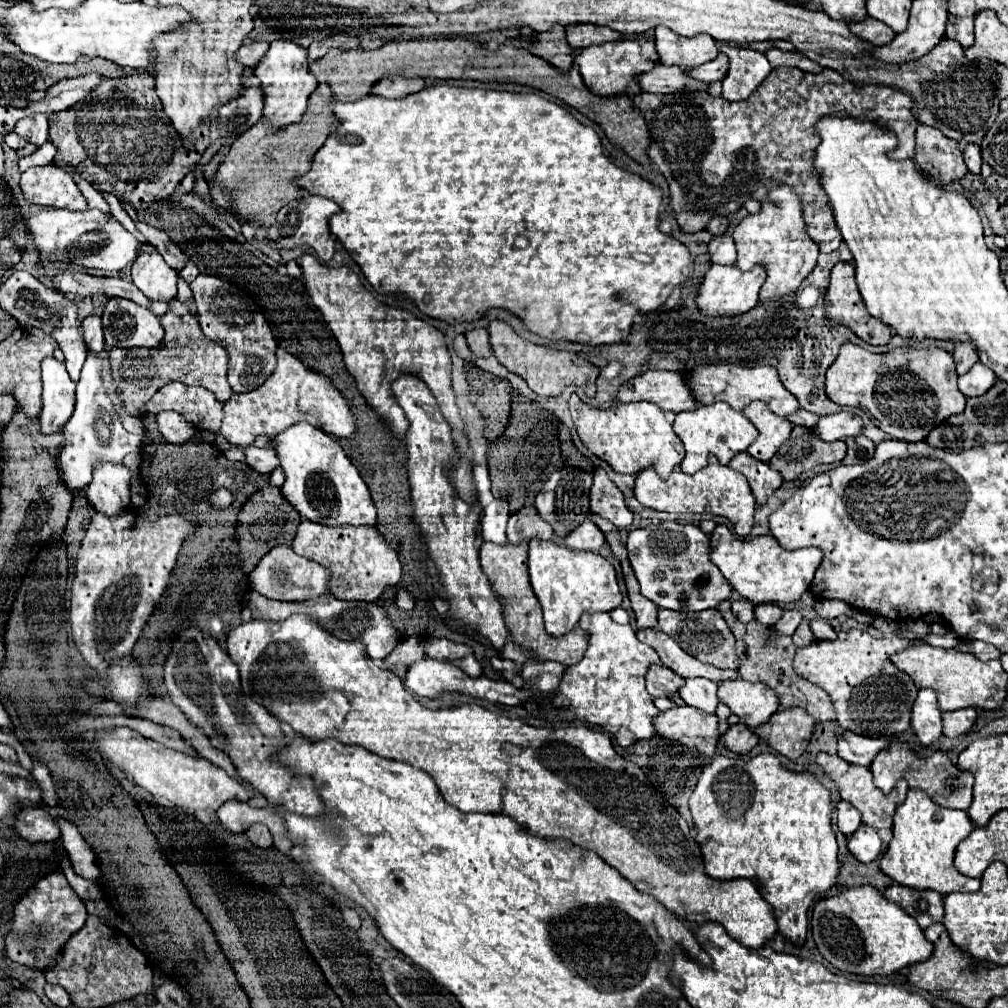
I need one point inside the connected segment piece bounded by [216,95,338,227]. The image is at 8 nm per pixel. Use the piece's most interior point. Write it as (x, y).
(260, 171)

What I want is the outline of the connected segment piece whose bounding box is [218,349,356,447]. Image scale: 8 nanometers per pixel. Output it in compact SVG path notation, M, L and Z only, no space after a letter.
M278 349L276 357L278 367L258 389L248 393L232 393L232 397L224 403L224 419L218 433L228 443L246 447L254 443L258 435L274 437L298 421L308 421L334 439L352 439L356 435L356 421L346 397L334 387L332 379L326 373L312 371L284 349Z

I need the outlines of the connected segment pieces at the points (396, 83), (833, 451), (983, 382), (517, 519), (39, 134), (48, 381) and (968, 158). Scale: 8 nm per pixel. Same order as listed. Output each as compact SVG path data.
M384 77L378 81L372 89L374 95L386 97L386 99L402 99L412 93L418 93L420 89L426 87L426 81L420 77Z
M794 427L788 441L784 441L778 453L770 459L770 467L776 469L784 481L796 479L802 471L810 471L820 463L834 463L846 457L844 441L822 441L810 427Z
M978 361L970 367L970 371L958 377L958 389L966 397L976 397L976 395L986 393L994 385L994 381L996 381L996 373Z
M528 505L510 515L506 535L512 543L518 543L522 539L532 539L532 537L552 539L554 529L548 525L548 521L544 521L540 517L540 513L536 511L534 505Z
M34 113L16 123L14 131L30 143L42 145L48 139L48 113Z
M46 357L42 361L42 413L40 427L42 433L52 433L66 425L74 409L74 383L70 381L66 367L56 357Z
M968 143L966 149L964 149L964 161L968 165L968 171L970 173L980 173L980 163L982 163L982 157L980 157L980 147L974 145L974 143Z

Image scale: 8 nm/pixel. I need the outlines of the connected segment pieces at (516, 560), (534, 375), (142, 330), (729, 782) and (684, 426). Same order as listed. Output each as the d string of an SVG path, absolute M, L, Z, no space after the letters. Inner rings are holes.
M484 541L480 545L480 565L484 573L488 573L494 591L504 599L504 605L506 605L504 615L506 615L506 623L510 627L510 635L514 643L520 643L522 647L532 649L540 661L554 659L554 661L562 661L564 665L574 665L582 659L584 651L588 649L588 633L582 627L574 627L570 633L566 633L566 637L554 637L546 633L542 625L542 609L538 607L538 599L534 597L530 589L526 553L528 553L528 541L522 541L518 545L512 545L510 541L506 541L504 545Z
M492 319L490 325L488 325L488 333L490 333L490 345L492 345L492 351L494 351L496 359L508 371L518 373L520 377L524 377L534 393L538 393L538 395L558 395L566 385L584 387L588 383L584 371L578 367L580 357L576 353L570 353L570 351L564 351L564 349L550 349L546 345L534 345L534 343L526 341L524 337L520 337L502 319Z
M112 297L106 303L102 313L102 327L106 349L114 347L152 349L158 347L164 337L164 329L150 309L122 297Z
M760 753L756 757L714 757L702 769L698 785L690 795L690 811L698 829L696 841L704 855L706 873L714 879L752 879L760 895L774 907L778 933L802 945L808 931L808 907L824 897L838 879L838 843L832 831L832 799L814 773L790 771L776 755Z
M712 403L702 405L694 411L682 411L674 419L674 431L682 439L686 457L680 463L680 469L688 475L700 471L708 463L708 455L716 455L722 465L728 465L728 461L740 453L746 451L748 445L758 437L758 429L750 423L750 419L742 413L732 409L728 403Z

